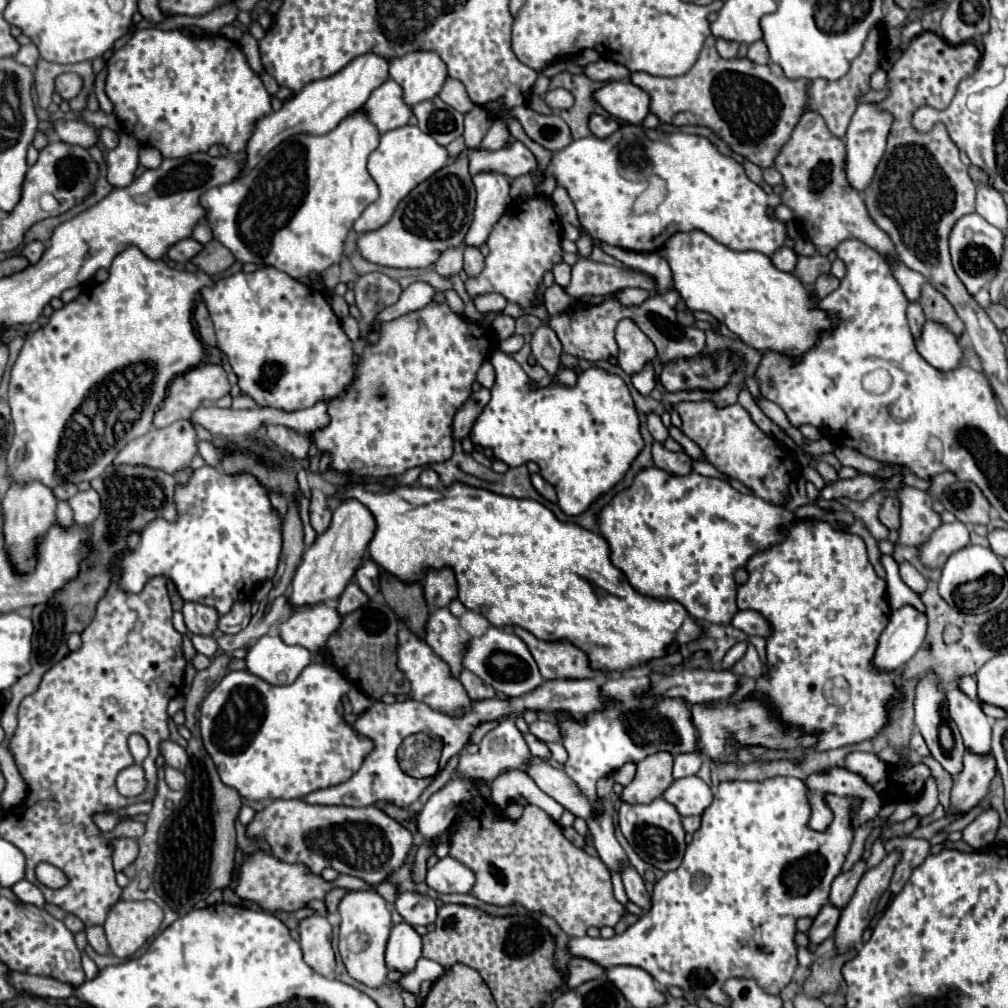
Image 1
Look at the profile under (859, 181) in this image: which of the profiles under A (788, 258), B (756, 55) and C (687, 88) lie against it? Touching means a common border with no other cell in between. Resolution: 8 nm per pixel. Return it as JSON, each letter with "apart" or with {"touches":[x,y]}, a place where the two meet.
{"A":"apart","B":"apart","C":{"touches":[850,120]}}

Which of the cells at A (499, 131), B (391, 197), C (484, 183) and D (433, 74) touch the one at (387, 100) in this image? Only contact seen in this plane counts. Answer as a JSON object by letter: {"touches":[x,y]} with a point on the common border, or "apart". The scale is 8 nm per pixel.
{"A":"apart","B":{"touches":[394,129]},"C":"apart","D":{"touches":[401,92]}}

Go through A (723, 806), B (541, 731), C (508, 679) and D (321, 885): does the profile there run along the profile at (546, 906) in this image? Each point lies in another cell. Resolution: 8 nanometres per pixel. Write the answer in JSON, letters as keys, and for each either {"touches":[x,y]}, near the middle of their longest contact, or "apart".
{"A":{"touches":[578,936]},"B":"apart","C":"apart","D":"apart"}

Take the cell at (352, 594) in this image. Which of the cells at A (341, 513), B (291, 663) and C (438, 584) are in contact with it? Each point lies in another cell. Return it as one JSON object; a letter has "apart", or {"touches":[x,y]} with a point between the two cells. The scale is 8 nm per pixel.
{"A":{"touches":[343,591]},"B":"apart","C":"apart"}

